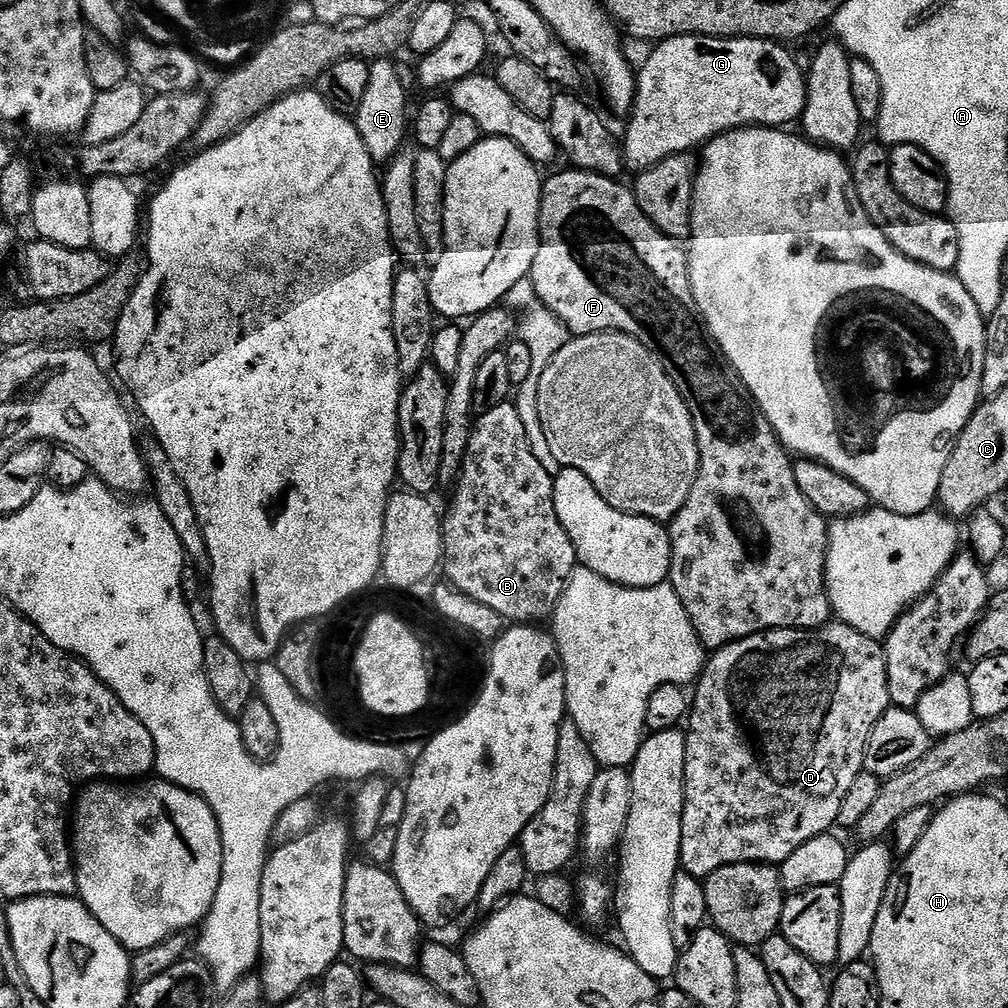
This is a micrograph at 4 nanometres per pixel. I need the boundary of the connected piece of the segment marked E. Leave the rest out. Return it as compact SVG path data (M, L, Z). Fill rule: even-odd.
M395 59L374 60L370 63L370 83L366 86L366 94L362 98L362 106L358 106L354 123L366 150L370 154L372 163L377 166L387 165L388 161L396 157L396 153L405 147L410 136L410 108L408 112L408 92L404 89L404 80L396 69Z

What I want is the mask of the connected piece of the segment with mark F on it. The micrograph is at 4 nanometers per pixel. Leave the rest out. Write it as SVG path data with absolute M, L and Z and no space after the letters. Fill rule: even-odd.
M568 170L572 172L556 172L545 179L542 184L540 197L540 245L538 254L534 258L534 266L530 273L537 298L568 328L573 337L592 336L595 332L624 332L632 336L642 346L651 350L662 362L666 374L674 382L678 394L686 402L692 415L696 441L700 451L700 469L694 478L694 486L690 490L690 498L686 498L686 506L678 510L678 514L670 522L672 537L672 570L670 583L678 594L682 606L686 606L686 614L704 643L705 649L715 650L724 648L733 640L745 640L759 632L766 632L770 628L822 628L833 619L832 603L828 600L828 583L826 582L826 558L828 557L828 526L829 521L821 516L814 506L798 490L798 481L794 479L792 469L794 460L787 447L781 444L780 437L772 429L771 420L766 419L761 405L748 393L748 386L740 379L740 373L734 370L731 359L724 355L724 349L716 341L715 335L709 332L706 317L700 312L700 305L692 293L692 269L690 256L682 249L681 241L672 240L656 229L654 222L642 214L642 206L638 206L636 193L631 187L619 184L619 179L610 176L600 176L596 172L583 170Z

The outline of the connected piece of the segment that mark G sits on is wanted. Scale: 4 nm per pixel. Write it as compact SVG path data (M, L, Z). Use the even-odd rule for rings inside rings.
M670 36L667 40L661 40L656 48L648 56L648 61L641 66L636 76L636 95L630 104L630 115L627 117L628 129L622 135L622 151L624 153L625 169L632 174L639 174L648 168L653 168L658 162L662 162L667 156L679 156L691 153L691 148L699 149L707 145L709 140L716 139L724 132L737 130L768 129L780 130L785 126L801 119L804 115L804 107L808 101L808 81L803 67L796 65L796 60L787 52L783 43L775 40L759 40L753 36Z

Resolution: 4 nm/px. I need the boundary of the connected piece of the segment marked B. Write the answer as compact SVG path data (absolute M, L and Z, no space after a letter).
M505 402L490 410L488 413L482 413L478 416L478 419L472 425L472 437L468 443L468 449L466 450L466 458L464 459L464 465L460 471L460 479L456 481L454 485L454 491L456 493L452 496L452 509L446 512L443 517L442 523L444 526L444 558L442 561L442 572L445 572L447 583L451 584L453 588L456 588L462 594L466 594L470 598L474 598L474 602L482 602L482 606L490 606L490 610L498 610L498 614L503 616L505 621L515 622L520 626L532 626L537 622L544 622L551 617L552 613L555 612L558 602L562 598L562 594L566 590L566 586L570 582L573 572L576 571L578 567L578 561L576 558L576 551L574 550L574 542L570 538L570 534L566 534L566 530L562 526L562 522L558 518L558 514L554 510L554 486L552 485L554 476L553 473L546 470L546 466L542 466L542 462L538 462L538 458L534 458L534 450L530 446L528 441L528 435L526 434L526 426L524 425L524 412L521 409L516 409L512 402Z

